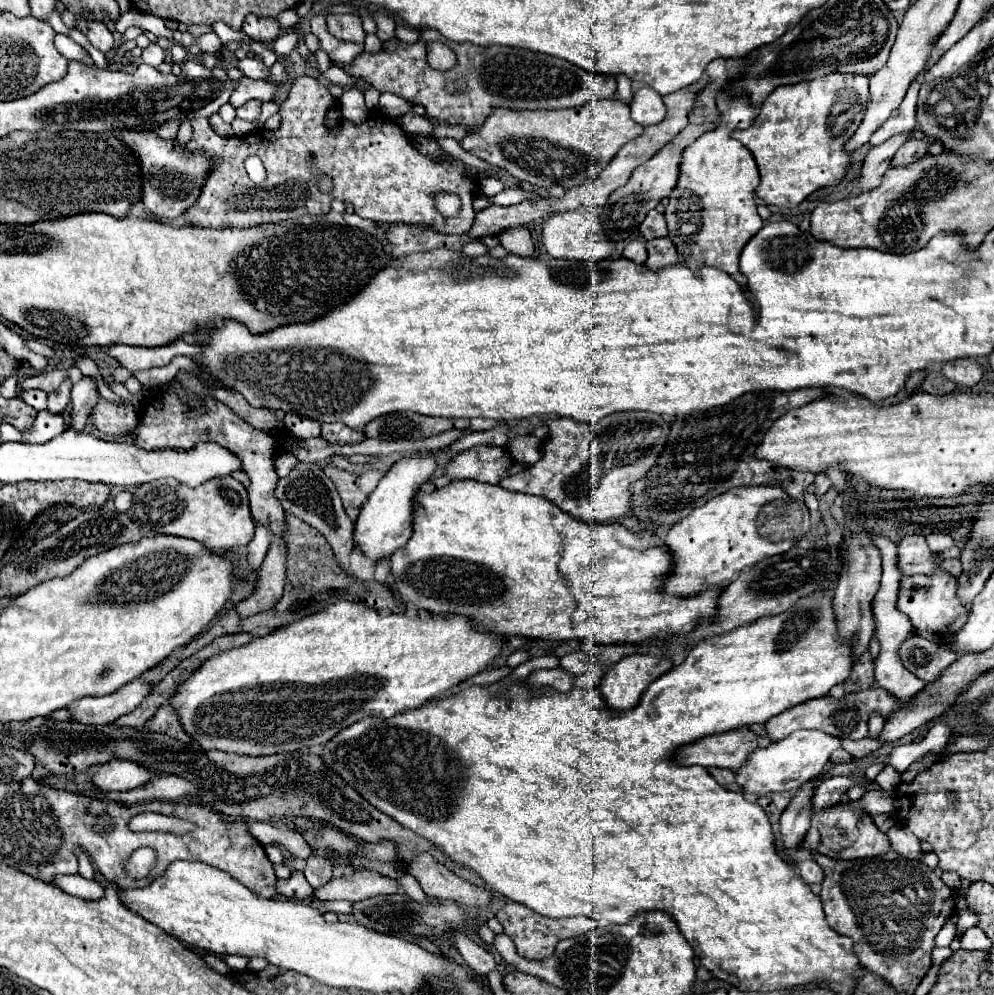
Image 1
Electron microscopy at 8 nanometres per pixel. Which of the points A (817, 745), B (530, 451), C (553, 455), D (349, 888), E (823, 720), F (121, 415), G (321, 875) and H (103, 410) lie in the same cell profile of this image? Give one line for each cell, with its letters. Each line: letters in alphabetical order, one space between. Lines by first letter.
A
B
C
D
E
F H
G

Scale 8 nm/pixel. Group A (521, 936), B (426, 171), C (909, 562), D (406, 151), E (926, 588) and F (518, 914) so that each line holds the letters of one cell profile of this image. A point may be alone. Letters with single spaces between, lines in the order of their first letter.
A F
B D
C
E

